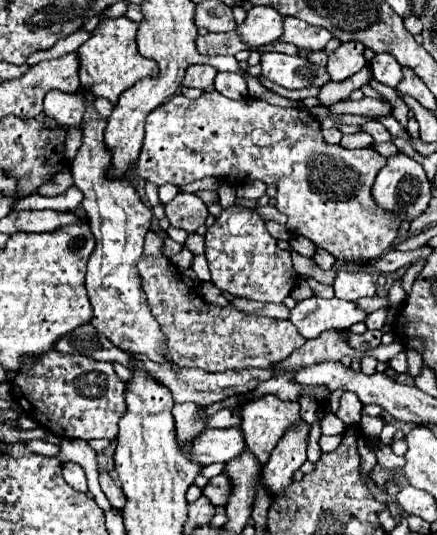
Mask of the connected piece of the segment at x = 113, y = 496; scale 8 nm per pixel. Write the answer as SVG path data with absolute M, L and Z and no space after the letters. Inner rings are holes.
M100 474L100 486L102 486L102 490L104 490L104 494L106 494L106 498L110 500L112 506L116 506L116 508L124 506L124 502L126 502L124 492L122 492L120 486L116 486L112 482L112 478L108 474Z

